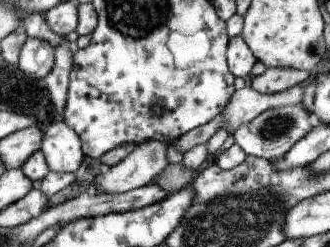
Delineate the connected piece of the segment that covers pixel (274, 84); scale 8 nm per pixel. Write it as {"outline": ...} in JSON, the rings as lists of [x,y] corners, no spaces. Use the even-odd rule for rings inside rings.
{"outline":[[[274,67],[267,68],[261,75],[248,82],[257,93],[270,94],[285,91],[294,85],[305,85],[310,76],[310,73],[303,70]]]}

